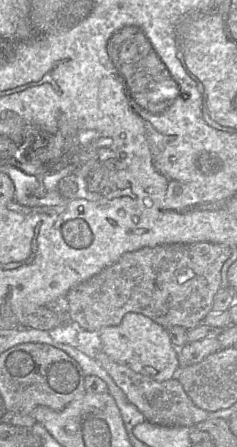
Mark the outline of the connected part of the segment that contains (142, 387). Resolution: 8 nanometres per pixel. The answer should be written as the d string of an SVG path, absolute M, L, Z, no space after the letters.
M103 351L98 353L95 359L123 391L127 399L144 415L146 421L167 427L194 427L197 423L208 419L208 412L192 402L176 377L165 381L156 381L114 361Z

